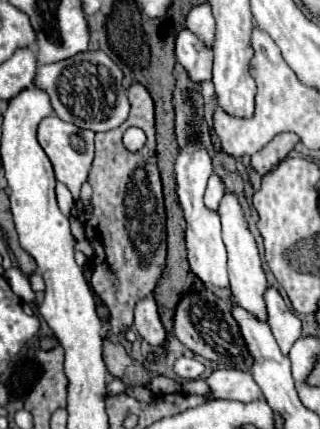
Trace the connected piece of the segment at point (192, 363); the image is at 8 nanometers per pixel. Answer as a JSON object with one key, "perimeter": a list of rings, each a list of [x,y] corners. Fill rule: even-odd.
{"perimeter":[[[179,357],[175,363],[173,363],[173,371],[176,375],[179,375],[181,379],[199,379],[205,371],[205,367],[195,361],[193,357]]]}

